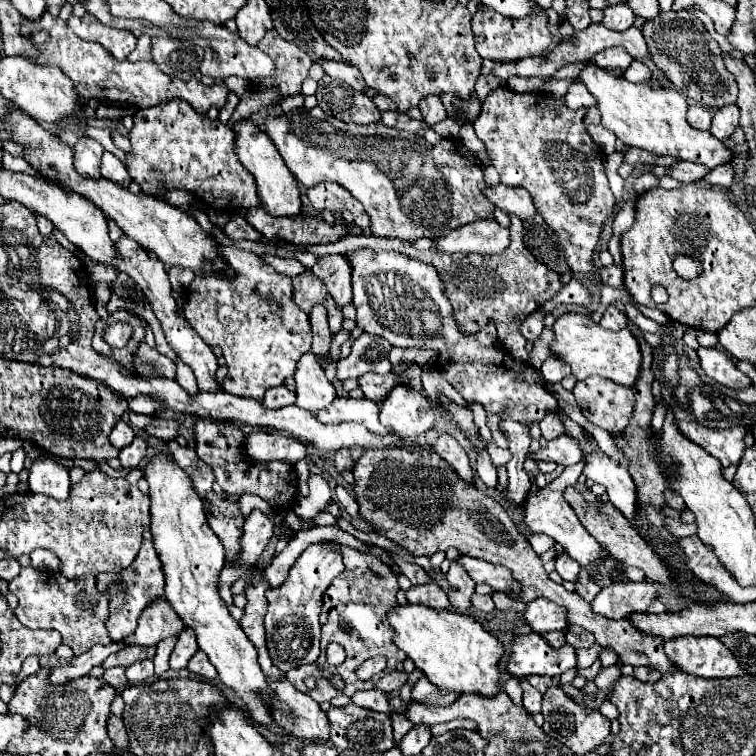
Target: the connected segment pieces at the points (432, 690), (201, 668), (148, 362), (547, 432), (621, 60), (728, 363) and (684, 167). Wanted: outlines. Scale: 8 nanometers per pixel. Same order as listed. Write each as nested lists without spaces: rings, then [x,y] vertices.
[[[426,675],[418,679],[418,683],[412,689],[412,699],[426,705],[450,705],[458,693],[442,693],[442,689],[436,689],[436,685],[430,685],[426,681]]]
[[[196,651],[196,655],[188,661],[188,671],[196,673],[200,677],[206,677],[206,679],[216,679],[216,669],[214,669],[214,665],[210,665],[206,653],[202,653],[202,651]]]
[[[146,343],[140,345],[136,357],[134,357],[134,367],[138,369],[140,377],[176,377],[176,363],[164,355],[160,355],[156,349],[148,347]]]
[[[546,413],[546,417],[540,421],[540,429],[542,429],[542,437],[546,441],[550,441],[550,439],[554,439],[554,437],[564,433],[562,419],[556,413]]]
[[[616,45],[616,47],[608,47],[608,49],[604,49],[604,51],[600,51],[600,53],[596,53],[594,55],[594,59],[596,59],[596,63],[598,63],[598,67],[612,67],[612,69],[628,69],[628,65],[632,63],[632,57],[628,55],[628,51],[624,49],[624,47],[620,47],[620,45]]]
[[[700,347],[696,353],[700,357],[700,365],[704,373],[716,383],[732,387],[732,389],[744,389],[750,385],[750,379],[736,369],[734,361],[722,349]]]
[[[680,161],[680,163],[674,163],[670,167],[670,177],[682,181],[682,183],[696,183],[700,181],[706,173],[710,173],[710,169],[706,169],[704,165],[698,165],[698,163],[692,163],[692,161]]]

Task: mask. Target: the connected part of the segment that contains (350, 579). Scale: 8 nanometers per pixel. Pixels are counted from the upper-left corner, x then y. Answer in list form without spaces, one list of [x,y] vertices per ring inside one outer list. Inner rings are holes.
[[[340,545],[338,551],[342,553],[344,557],[344,573],[338,575],[338,579],[332,581],[330,589],[326,589],[326,595],[322,597],[322,613],[320,613],[320,623],[322,623],[322,639],[320,639],[320,657],[316,663],[310,663],[310,665],[302,665],[298,669],[292,669],[286,673],[288,681],[300,691],[300,693],[306,693],[310,695],[316,703],[322,703],[322,701],[330,701],[332,697],[338,695],[338,691],[330,685],[330,681],[326,677],[320,675],[320,669],[328,671],[328,673],[336,673],[336,675],[342,675],[344,681],[346,681],[346,689],[342,691],[344,695],[352,697],[354,691],[362,691],[362,689],[372,689],[378,679],[372,677],[370,681],[360,681],[356,677],[356,667],[370,659],[370,657],[376,657],[376,655],[384,655],[388,659],[388,669],[382,675],[386,673],[392,673],[396,671],[396,665],[402,663],[406,659],[406,655],[394,645],[392,637],[392,627],[386,619],[386,613],[390,609],[394,609],[398,603],[396,603],[396,593],[398,593],[398,579],[396,575],[390,571],[390,567],[386,563],[382,563],[380,559],[376,559],[374,555],[368,555],[368,553],[360,553],[356,549],[350,549],[350,547],[344,547]],[[334,641],[334,643],[340,643],[346,651],[346,661],[338,667],[332,667],[326,663],[326,645]],[[306,675],[312,675],[318,683],[318,687],[314,691],[308,691],[306,685],[304,685],[304,677]]]

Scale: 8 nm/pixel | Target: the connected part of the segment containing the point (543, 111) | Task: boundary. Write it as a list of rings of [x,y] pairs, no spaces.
[[[498,87],[498,89],[494,89],[494,91],[488,95],[488,99],[482,103],[482,111],[480,111],[478,119],[474,121],[474,131],[476,131],[478,139],[484,143],[486,151],[488,151],[488,155],[490,155],[492,165],[494,165],[496,171],[500,173],[500,183],[504,183],[504,185],[508,185],[508,187],[524,187],[524,189],[528,189],[528,193],[530,193],[532,199],[534,199],[534,205],[536,205],[538,213],[544,217],[544,221],[550,225],[550,229],[558,235],[558,241],[560,241],[560,245],[562,245],[562,249],[564,249],[564,253],[566,253],[566,261],[568,261],[570,269],[572,269],[572,271],[580,271],[580,273],[594,271],[594,273],[600,275],[600,281],[602,281],[602,283],[606,283],[606,285],[610,285],[610,287],[624,289],[624,281],[622,281],[622,271],[620,271],[620,267],[612,265],[612,267],[600,267],[600,269],[596,269],[596,267],[592,265],[592,253],[594,253],[594,249],[596,249],[596,245],[598,245],[598,241],[600,241],[602,225],[604,225],[604,221],[610,217],[610,213],[614,211],[614,201],[616,201],[616,199],[614,199],[614,195],[612,195],[612,191],[610,191],[610,187],[608,187],[608,177],[606,177],[606,171],[604,171],[604,155],[602,155],[600,147],[588,137],[588,131],[586,131],[586,125],[584,125],[582,119],[584,119],[584,109],[568,109],[564,97],[556,99],[556,97],[550,97],[550,95],[542,93],[542,91],[538,91],[538,93],[516,93],[516,91],[508,89],[508,87]]]

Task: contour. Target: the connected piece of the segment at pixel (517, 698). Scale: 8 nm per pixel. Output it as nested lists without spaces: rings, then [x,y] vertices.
[[[510,677],[504,684],[504,691],[509,695],[512,701],[519,706],[522,704],[522,688],[520,687],[520,680],[517,677]]]

